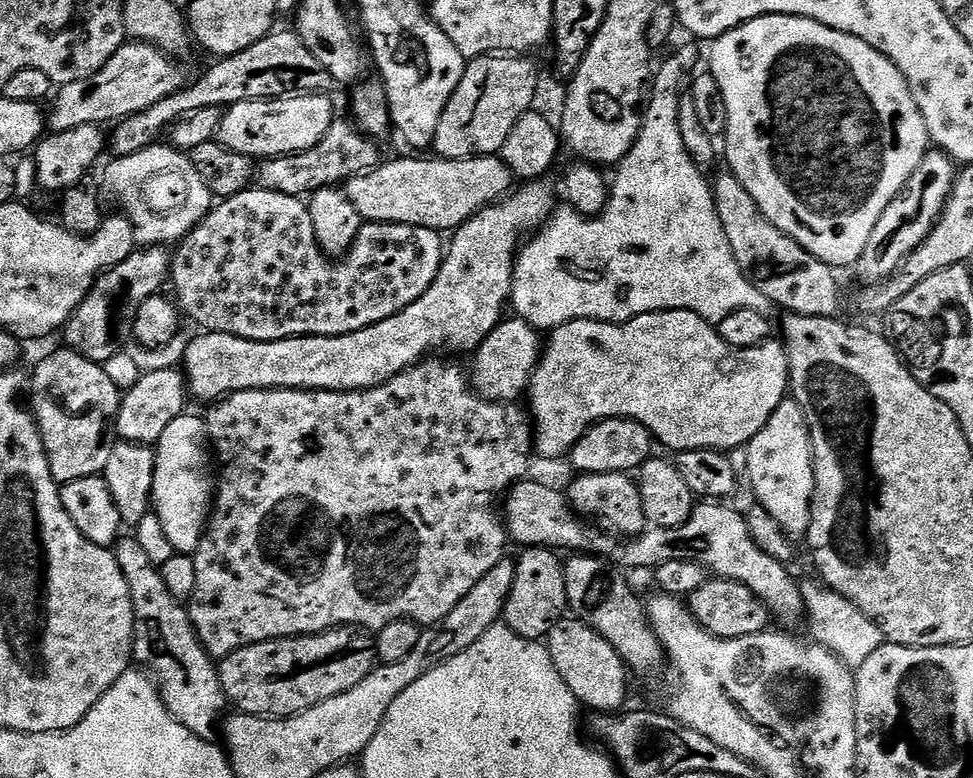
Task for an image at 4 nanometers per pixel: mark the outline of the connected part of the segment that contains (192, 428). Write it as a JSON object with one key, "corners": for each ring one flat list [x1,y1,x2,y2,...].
{"corners":[[191,414,174,418,170,426,162,434,160,443,155,445,156,469,154,470,154,486,152,487,152,503,154,514,162,522,162,530,170,538,170,546,174,546,177,554,194,554,204,537,204,530,208,526,214,507,214,497,218,487,217,477,214,475,214,452,208,439,208,426]]}

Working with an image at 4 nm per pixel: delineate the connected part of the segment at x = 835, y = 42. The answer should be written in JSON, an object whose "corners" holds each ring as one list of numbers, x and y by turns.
{"corners":[[759,16,747,20,737,28,731,28,717,40,711,41,712,68,710,74,722,86,722,98,726,98,726,114,728,115,728,164,732,175,737,176,750,190,750,198,766,214,778,230,782,230,790,238,794,238,814,258,832,265,837,270,855,265,860,259,862,250,866,250,866,242,870,242,870,234,874,234,874,226,878,226,878,218,882,218,882,210,894,202,894,198,902,191,908,180,918,170,922,158,930,151,930,141,926,122,914,102,912,88,906,78,881,52,874,50,862,38,854,38,845,32,834,30,816,20,801,16]]}

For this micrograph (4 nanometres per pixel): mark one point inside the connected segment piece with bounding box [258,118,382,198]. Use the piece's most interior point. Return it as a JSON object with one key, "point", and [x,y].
{"point":[344,152]}

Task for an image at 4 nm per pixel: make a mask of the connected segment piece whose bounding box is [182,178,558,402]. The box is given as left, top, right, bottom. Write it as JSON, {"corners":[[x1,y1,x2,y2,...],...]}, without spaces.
{"corners":[[541,178,521,183,500,203,482,208,478,214,471,216,462,227,451,233,444,261,438,270,438,278,434,278,434,286,430,286,430,290,426,290,426,294,422,294,418,302,406,306,406,310,374,326,366,326,366,330,358,330,345,336,295,336,278,342,254,342,221,332,196,334,200,336,189,342,188,349,184,352,184,364,182,363,189,393,195,399,197,396,200,400,215,402,223,400,225,396,233,396,236,392,275,388,302,388,314,392,361,392,363,388,377,388,390,378,402,374,413,364,421,363,429,354,439,353,436,352,439,348,445,348,448,352,475,353,482,341,505,319,504,307,509,307,512,298,512,271,516,269,518,245,529,234,539,232,558,207,557,189,555,192,548,182]]}

